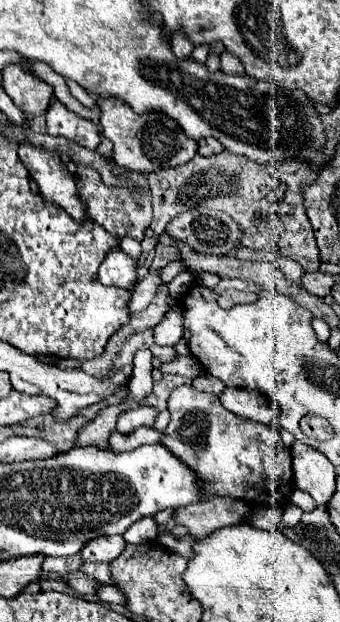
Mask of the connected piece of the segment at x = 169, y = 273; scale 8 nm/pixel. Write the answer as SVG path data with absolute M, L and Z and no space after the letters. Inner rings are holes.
M172 261L172 263L168 263L166 265L166 269L162 271L162 282L165 284L170 283L180 271L190 271L190 269L186 269L186 267L182 267L182 263L178 263L178 261Z

